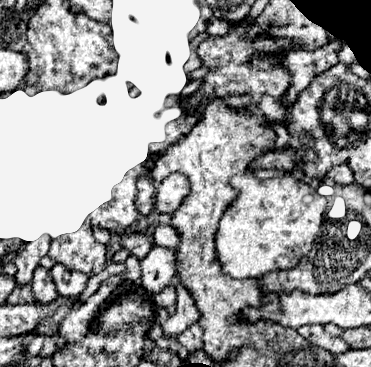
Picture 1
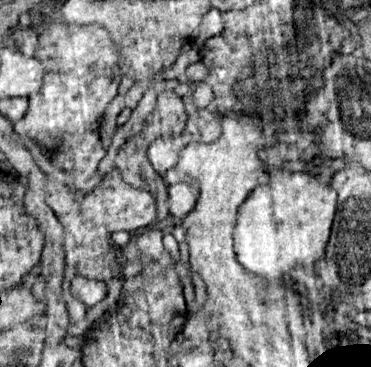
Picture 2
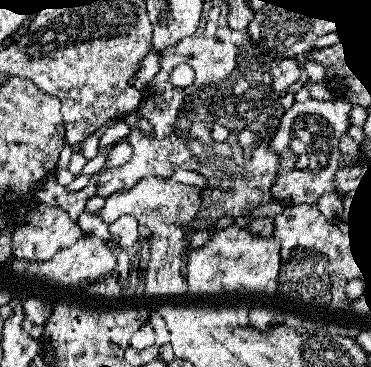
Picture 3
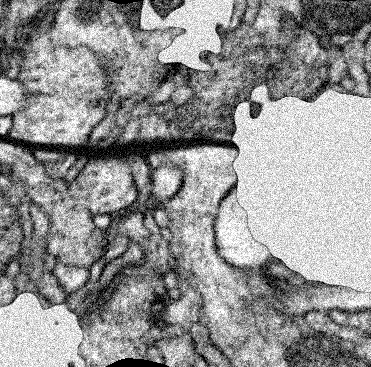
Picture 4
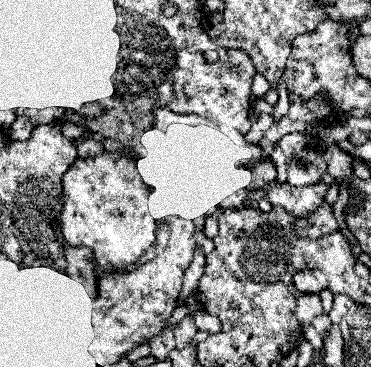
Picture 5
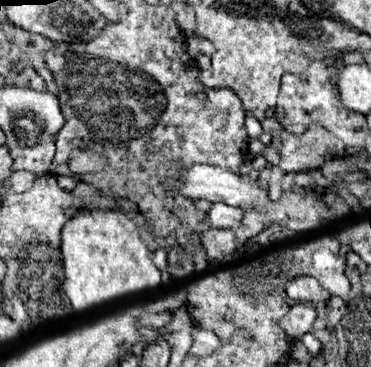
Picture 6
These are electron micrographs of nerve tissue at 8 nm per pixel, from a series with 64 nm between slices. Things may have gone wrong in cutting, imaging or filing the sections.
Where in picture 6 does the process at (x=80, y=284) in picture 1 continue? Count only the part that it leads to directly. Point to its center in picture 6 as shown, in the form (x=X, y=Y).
(x=306, y=291)

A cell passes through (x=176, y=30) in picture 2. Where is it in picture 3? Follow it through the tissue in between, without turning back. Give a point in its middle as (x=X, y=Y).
(x=87, y=48)

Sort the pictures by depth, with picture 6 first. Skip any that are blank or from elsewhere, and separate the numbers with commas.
6, 5, 3, 2, 4, 1

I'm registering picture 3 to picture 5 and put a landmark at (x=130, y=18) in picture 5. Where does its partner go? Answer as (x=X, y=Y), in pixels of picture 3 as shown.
(x=221, y=89)

